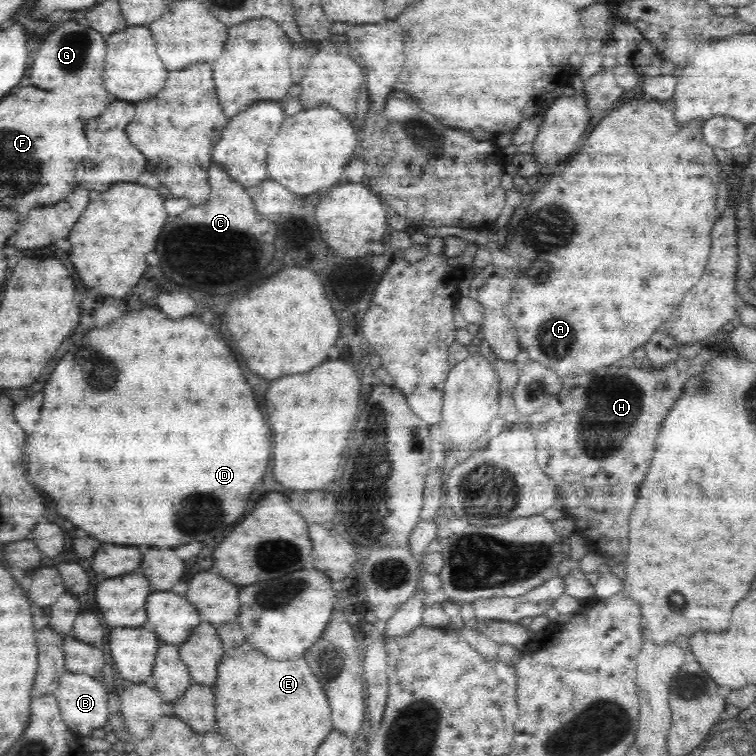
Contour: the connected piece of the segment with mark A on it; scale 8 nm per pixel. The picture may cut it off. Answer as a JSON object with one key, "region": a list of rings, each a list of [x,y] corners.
{"region":[[[646,98],[629,101],[620,106],[618,110],[610,112],[590,132],[586,144],[572,158],[572,162],[565,161],[563,164],[566,166],[562,168],[562,172],[546,181],[532,198],[531,204],[526,209],[526,214],[515,227],[514,234],[510,236],[508,244],[501,247],[504,254],[496,252],[496,264],[500,264],[500,260],[504,256],[504,260],[508,260],[508,268],[512,270],[512,290],[510,291],[510,304],[508,304],[508,317],[516,327],[521,350],[528,352],[528,358],[532,362],[546,366],[554,370],[561,378],[566,379],[570,375],[593,372],[602,366],[613,366],[614,362],[618,364],[620,358],[632,355],[634,350],[644,346],[650,340],[650,336],[662,326],[662,322],[672,316],[672,312],[680,306],[686,292],[704,274],[704,266],[706,266],[710,250],[712,250],[710,248],[710,244],[712,244],[710,232],[712,232],[716,218],[727,207],[729,190],[727,189],[727,179],[721,178],[721,170],[714,150],[704,140],[703,122],[694,120],[686,122],[684,126],[678,126],[674,110],[670,104]]]}

